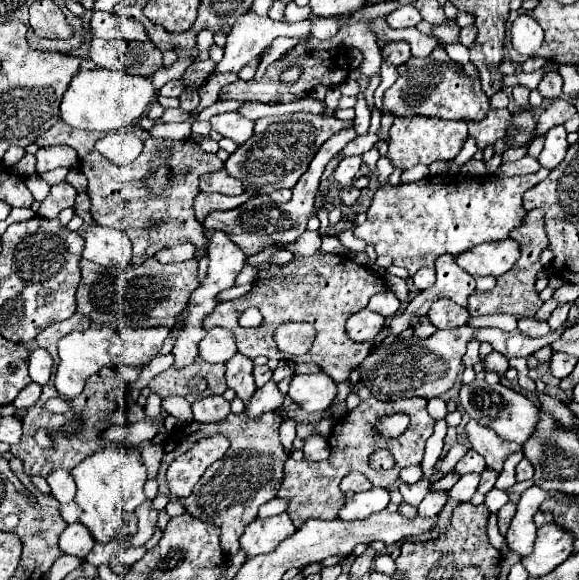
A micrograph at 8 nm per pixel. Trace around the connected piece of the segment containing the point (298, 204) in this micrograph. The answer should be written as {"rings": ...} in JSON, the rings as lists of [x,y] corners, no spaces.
{"rings":[[[353,128],[349,132],[339,132],[333,138],[329,138],[319,148],[319,152],[315,154],[313,162],[309,164],[309,170],[295,184],[293,198],[289,202],[275,204],[269,196],[255,196],[255,198],[247,200],[245,204],[241,204],[241,206],[237,206],[233,210],[223,210],[223,212],[221,210],[215,210],[215,212],[207,214],[207,218],[201,222],[203,228],[207,228],[207,230],[223,230],[227,234],[245,234],[245,232],[251,232],[251,234],[257,234],[257,236],[269,236],[275,242],[295,242],[305,232],[307,220],[315,214],[315,192],[319,188],[319,182],[321,182],[321,176],[323,176],[323,170],[325,170],[327,162],[341,148],[345,148],[345,144],[349,140],[353,140],[353,138],[355,138],[355,130]]]}

